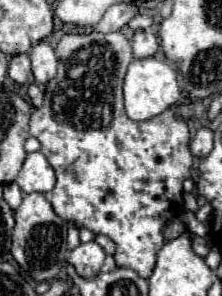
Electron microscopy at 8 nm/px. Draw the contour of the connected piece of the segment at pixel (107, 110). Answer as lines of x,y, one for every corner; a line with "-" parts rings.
112,32
112,34
66,34
62,36
62,40
56,46
56,56
58,56
58,72
56,76
48,82
46,92
44,92
44,102
42,108
36,108
32,112
30,118
30,134
34,138
40,140
42,144
42,154
48,158
50,166
56,172
56,186
46,194
46,200
52,204
54,212
64,220
64,222
72,222
78,228
88,228
94,234
104,234
108,236
114,244
116,244
116,252
114,252
114,260
118,266
124,268
132,268
136,270
142,278
150,278
154,266
156,266
156,254
158,250
164,246
164,234
162,228
180,216
180,212
184,210
184,200
182,200
182,182
186,178
190,178
190,168
192,168
192,154
190,154
190,130
188,124
184,122
184,118
180,118
180,114
176,110
168,110
162,112
162,124
148,124
148,122
134,122
124,114
124,104
122,104
122,82
124,82
124,74
128,68
128,62
132,62
132,48
130,42
126,40
126,36
122,32

